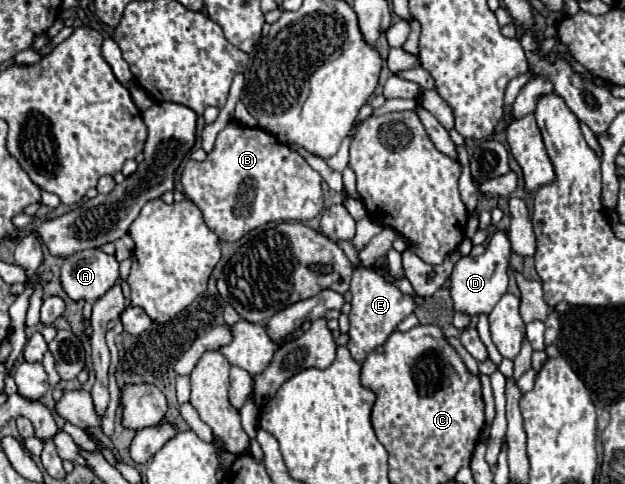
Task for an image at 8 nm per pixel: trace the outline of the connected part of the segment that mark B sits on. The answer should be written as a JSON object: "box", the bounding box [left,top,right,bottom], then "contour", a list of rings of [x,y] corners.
{"box":[180,121,324,241],"contour":[[[230,121],[216,137],[214,149],[204,161],[188,161],[180,173],[184,195],[202,211],[204,223],[220,237],[220,241],[238,241],[248,231],[276,221],[308,221],[320,215],[324,207],[322,177],[316,173],[306,159],[282,145],[274,135],[260,127],[246,127],[242,123]]]}

